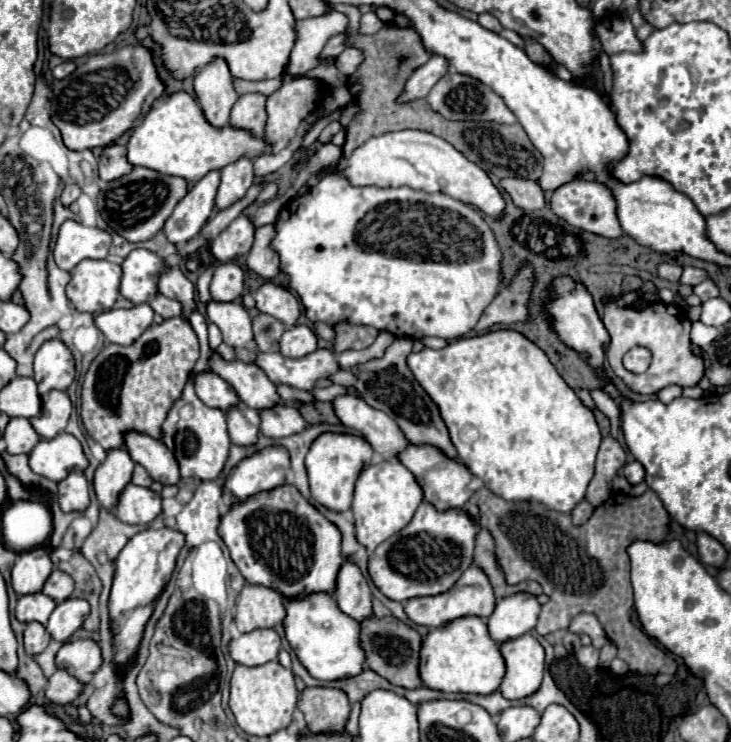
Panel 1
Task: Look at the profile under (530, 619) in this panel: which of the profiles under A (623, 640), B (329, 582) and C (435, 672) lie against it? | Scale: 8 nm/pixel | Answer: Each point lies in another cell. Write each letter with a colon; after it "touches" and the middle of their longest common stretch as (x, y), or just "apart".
A: touches (537, 619)
B: apart
C: touches (490, 635)

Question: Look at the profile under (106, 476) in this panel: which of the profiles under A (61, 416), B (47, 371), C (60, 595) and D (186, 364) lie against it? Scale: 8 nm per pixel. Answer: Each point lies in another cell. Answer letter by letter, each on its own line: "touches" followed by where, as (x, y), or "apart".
A: apart
B: apart
C: apart
D: touches (116, 448)

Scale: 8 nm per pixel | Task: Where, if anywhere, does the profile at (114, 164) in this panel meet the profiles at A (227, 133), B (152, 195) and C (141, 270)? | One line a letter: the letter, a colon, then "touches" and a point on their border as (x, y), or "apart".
A: touches (127, 158)
B: touches (117, 178)
C: apart

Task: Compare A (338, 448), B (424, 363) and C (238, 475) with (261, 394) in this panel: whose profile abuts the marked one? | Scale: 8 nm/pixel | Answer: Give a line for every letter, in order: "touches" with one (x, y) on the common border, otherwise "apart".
A: apart
B: apart
C: apart

